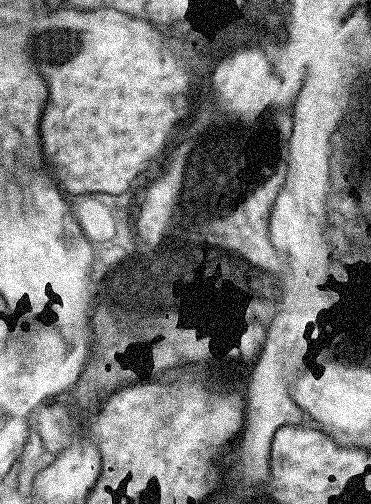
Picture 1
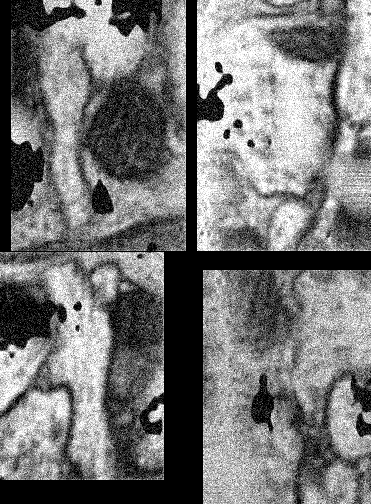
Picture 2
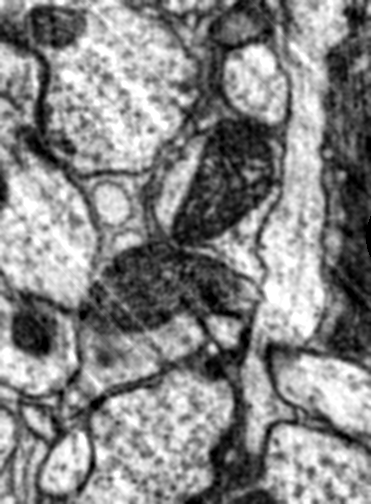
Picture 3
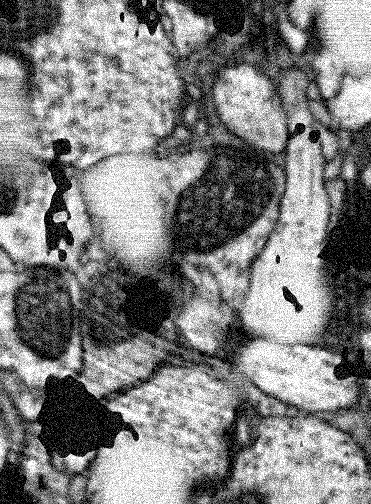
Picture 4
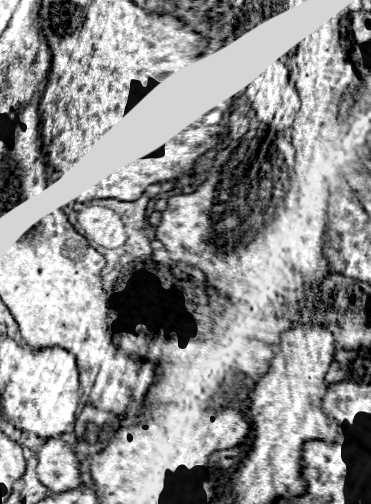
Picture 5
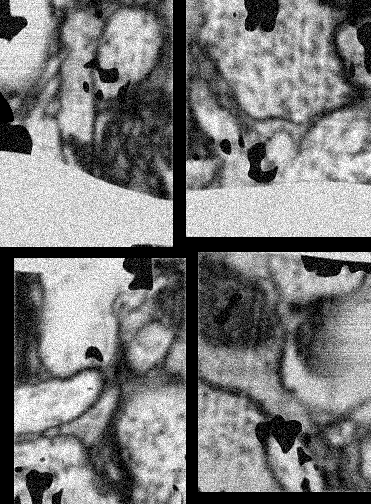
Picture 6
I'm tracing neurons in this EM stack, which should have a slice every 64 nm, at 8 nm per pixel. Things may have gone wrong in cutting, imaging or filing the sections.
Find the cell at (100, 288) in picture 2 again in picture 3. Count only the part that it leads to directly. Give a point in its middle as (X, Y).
(227, 331)

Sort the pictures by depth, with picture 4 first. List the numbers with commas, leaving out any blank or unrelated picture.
4, 6, 3, 1, 5, 2

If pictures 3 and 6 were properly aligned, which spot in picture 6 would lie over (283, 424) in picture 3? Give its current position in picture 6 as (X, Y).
(67, 440)

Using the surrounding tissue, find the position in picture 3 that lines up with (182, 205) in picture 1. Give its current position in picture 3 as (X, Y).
(199, 193)

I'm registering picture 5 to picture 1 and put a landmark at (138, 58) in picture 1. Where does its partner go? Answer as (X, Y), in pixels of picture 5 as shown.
(126, 39)

